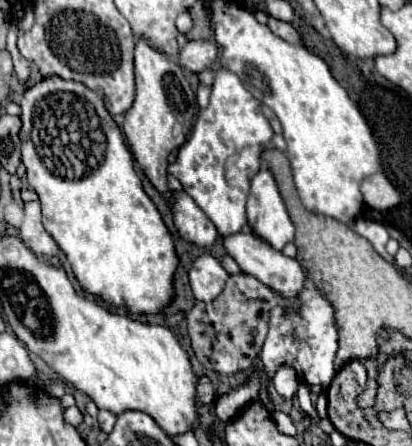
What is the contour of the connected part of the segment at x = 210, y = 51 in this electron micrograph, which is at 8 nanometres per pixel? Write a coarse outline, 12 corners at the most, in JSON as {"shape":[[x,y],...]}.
{"shape":[[189,40],[177,64],[203,72],[217,60],[209,40]]}

